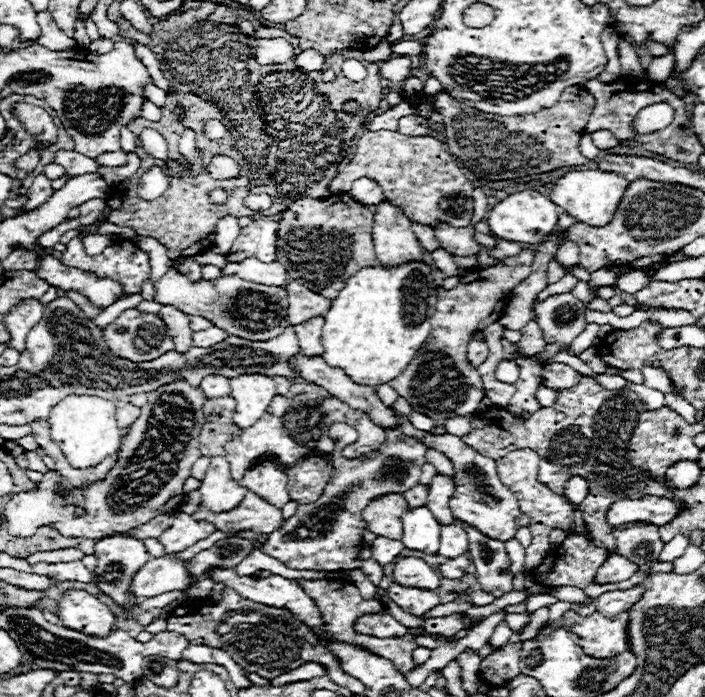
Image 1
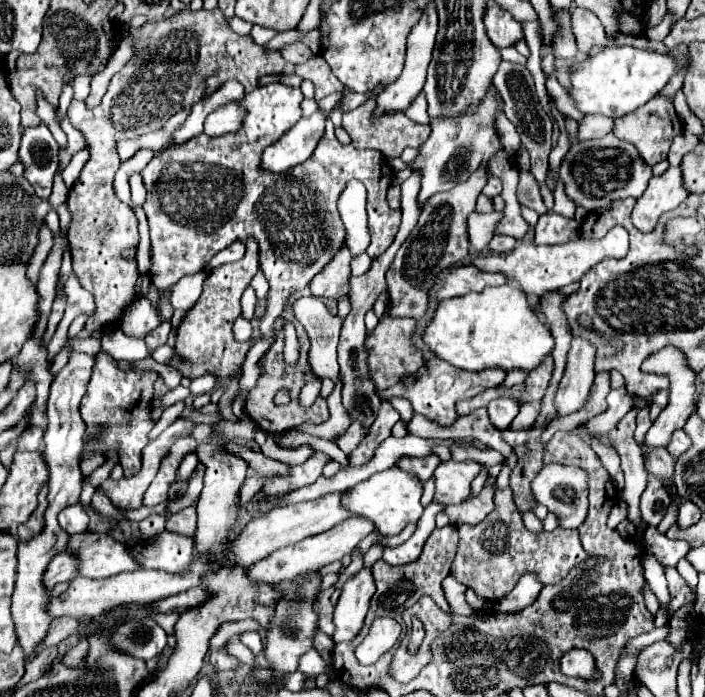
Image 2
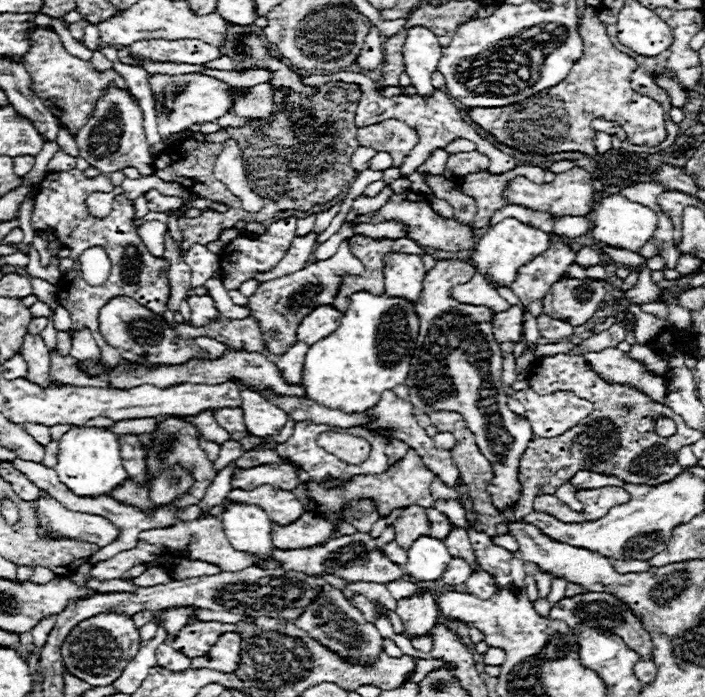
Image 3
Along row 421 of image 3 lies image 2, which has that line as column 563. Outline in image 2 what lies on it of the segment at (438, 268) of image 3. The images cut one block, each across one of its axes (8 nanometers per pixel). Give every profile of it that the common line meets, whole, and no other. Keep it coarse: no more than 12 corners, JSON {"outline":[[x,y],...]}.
{"outline":[[546,464],[534,496],[578,528],[588,510],[588,474]]}

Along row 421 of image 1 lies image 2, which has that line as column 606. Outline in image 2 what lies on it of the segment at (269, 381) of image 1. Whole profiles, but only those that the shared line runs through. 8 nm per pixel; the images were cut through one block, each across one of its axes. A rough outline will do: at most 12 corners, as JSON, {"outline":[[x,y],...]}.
{"outline":[[628,234],[560,246],[518,244],[472,260],[528,296],[558,290],[604,258],[624,258]]}

